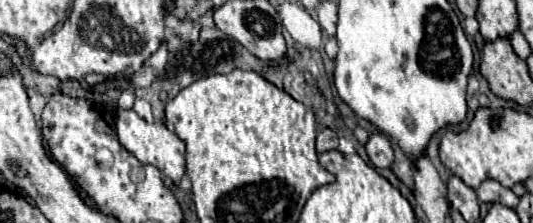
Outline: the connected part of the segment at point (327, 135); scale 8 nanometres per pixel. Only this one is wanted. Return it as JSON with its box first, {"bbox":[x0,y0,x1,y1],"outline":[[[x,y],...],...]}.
{"bbox":[317,127,337,153],"outline":[[[323,127],[319,129],[317,133],[317,153],[325,153],[325,151],[331,151],[331,149],[337,149],[337,133]]]}

